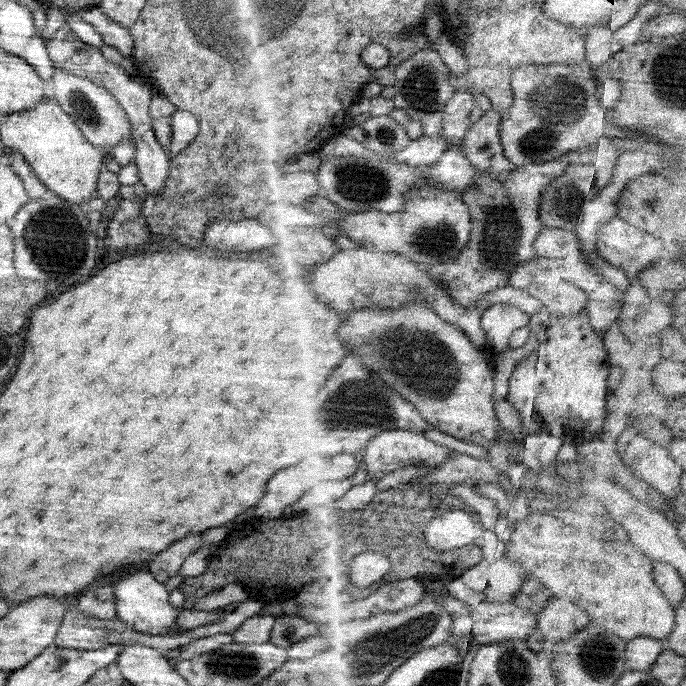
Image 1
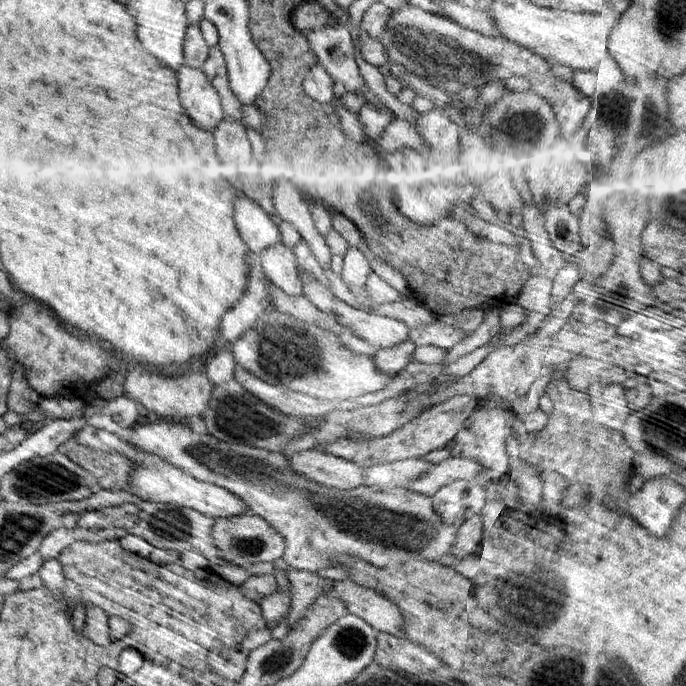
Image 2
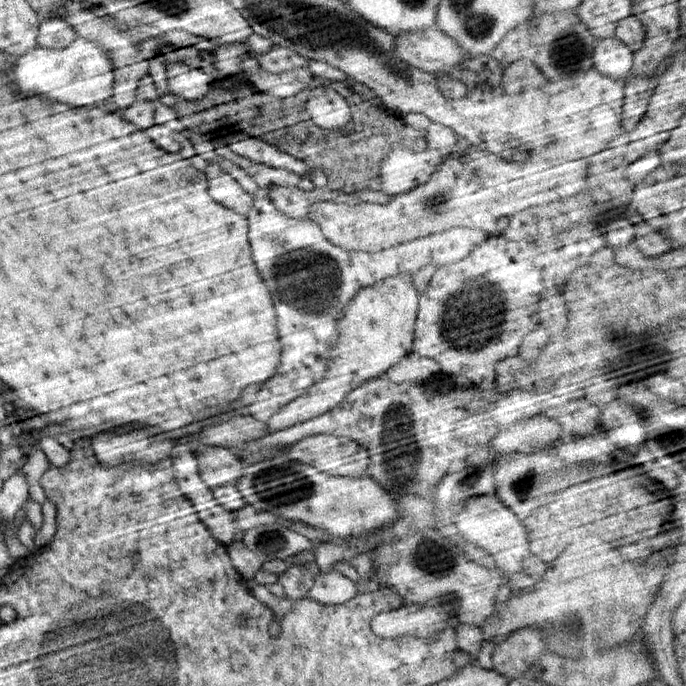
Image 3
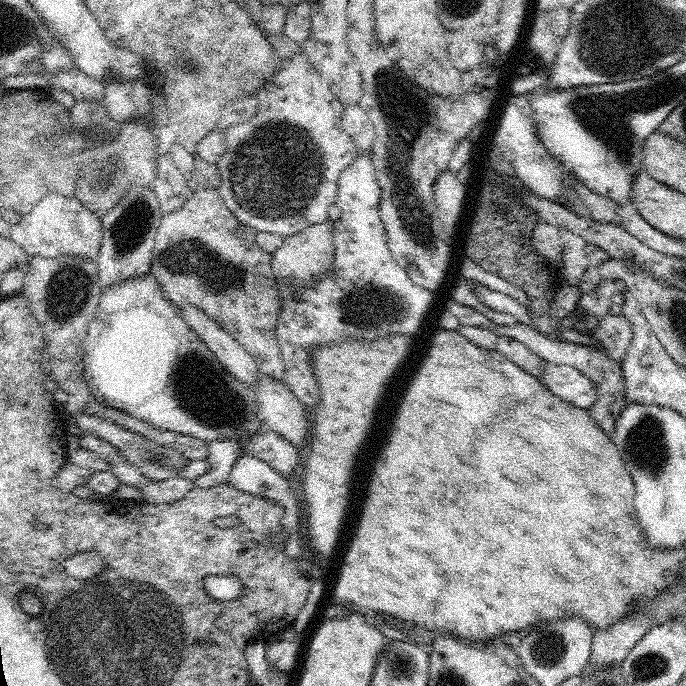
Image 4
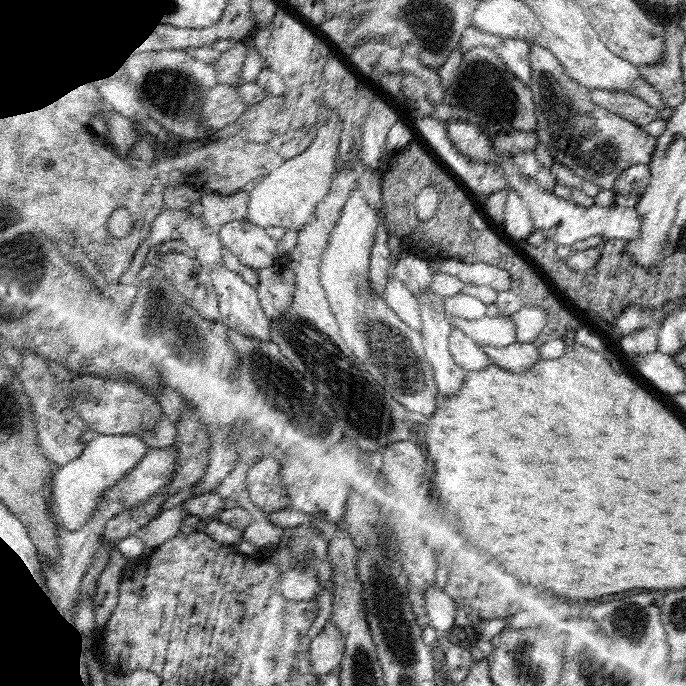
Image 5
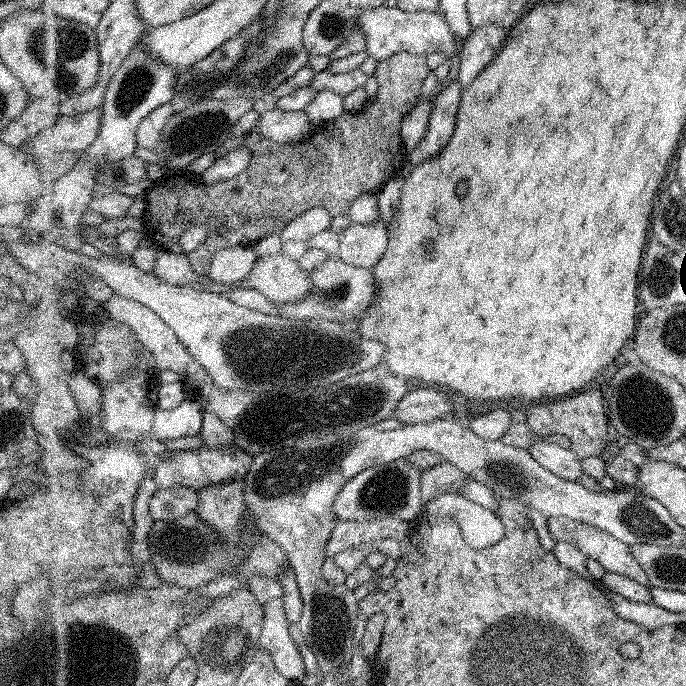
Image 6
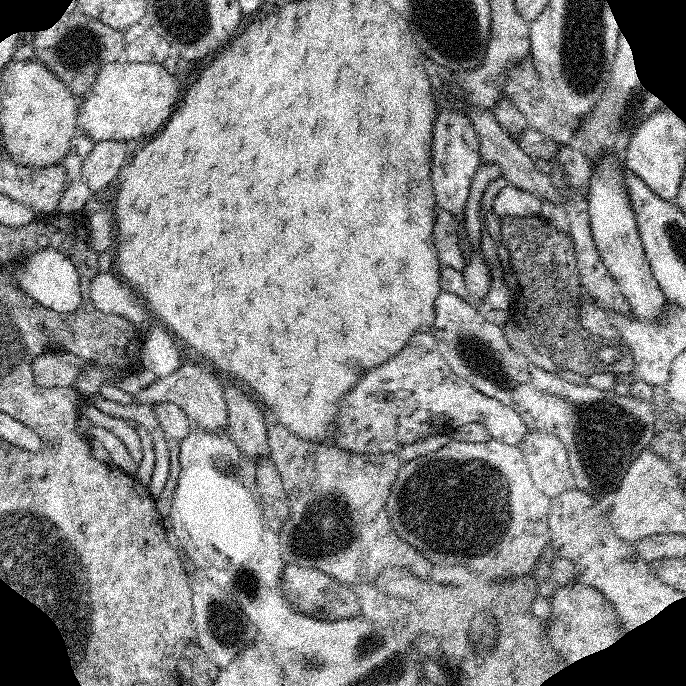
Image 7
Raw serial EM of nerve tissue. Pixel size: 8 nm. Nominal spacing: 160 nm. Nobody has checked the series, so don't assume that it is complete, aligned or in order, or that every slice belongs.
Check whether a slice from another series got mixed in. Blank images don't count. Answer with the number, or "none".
none

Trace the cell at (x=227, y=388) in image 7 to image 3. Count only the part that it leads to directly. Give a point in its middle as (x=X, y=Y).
(x=104, y=291)

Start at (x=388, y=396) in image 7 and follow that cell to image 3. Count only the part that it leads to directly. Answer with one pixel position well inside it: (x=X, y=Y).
(x=308, y=280)

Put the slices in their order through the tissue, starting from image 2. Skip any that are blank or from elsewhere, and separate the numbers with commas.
2, 5, 6, 1, 3, 4, 7

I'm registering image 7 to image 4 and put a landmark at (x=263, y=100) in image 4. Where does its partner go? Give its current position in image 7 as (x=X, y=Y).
(x=499, y=564)

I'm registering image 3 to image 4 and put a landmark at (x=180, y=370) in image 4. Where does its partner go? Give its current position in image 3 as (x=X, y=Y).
(x=342, y=490)

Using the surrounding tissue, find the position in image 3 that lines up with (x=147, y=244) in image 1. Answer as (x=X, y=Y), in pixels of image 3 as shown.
(x=52, y=409)

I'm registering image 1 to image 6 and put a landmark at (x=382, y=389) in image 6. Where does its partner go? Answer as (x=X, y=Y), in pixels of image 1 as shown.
(x=321, y=286)

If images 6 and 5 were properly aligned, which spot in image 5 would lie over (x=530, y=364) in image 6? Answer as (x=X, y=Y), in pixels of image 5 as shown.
(x=487, y=525)

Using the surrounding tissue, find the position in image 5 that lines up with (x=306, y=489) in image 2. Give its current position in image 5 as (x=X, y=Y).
(x=287, y=423)

